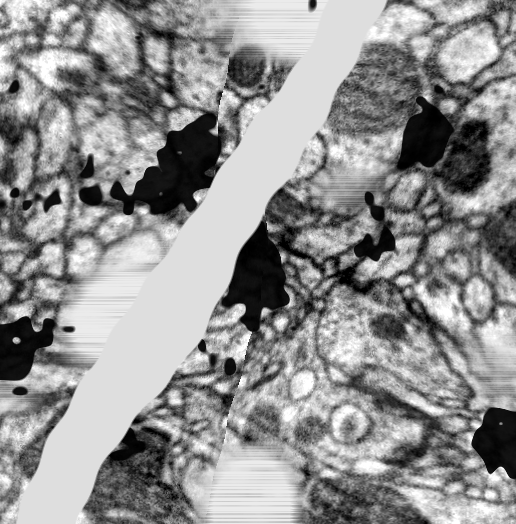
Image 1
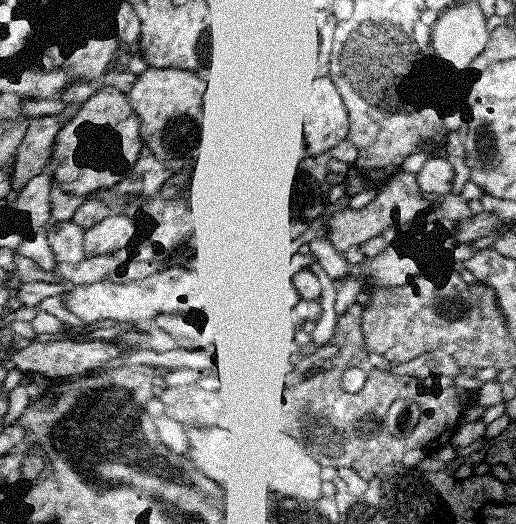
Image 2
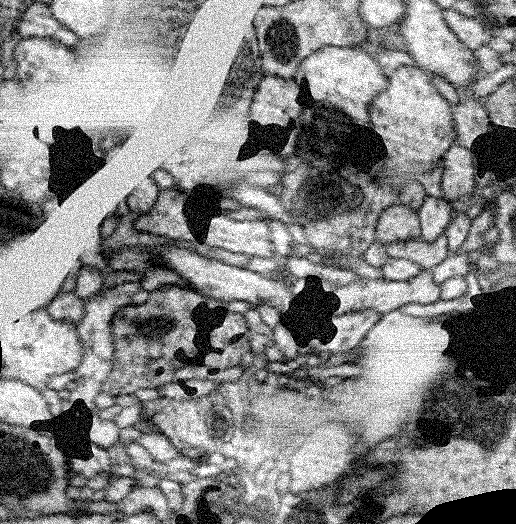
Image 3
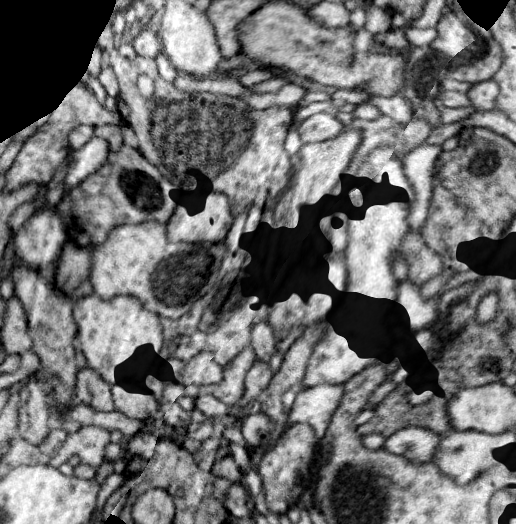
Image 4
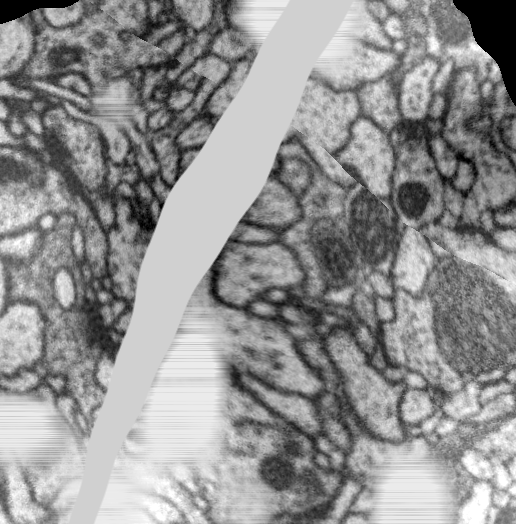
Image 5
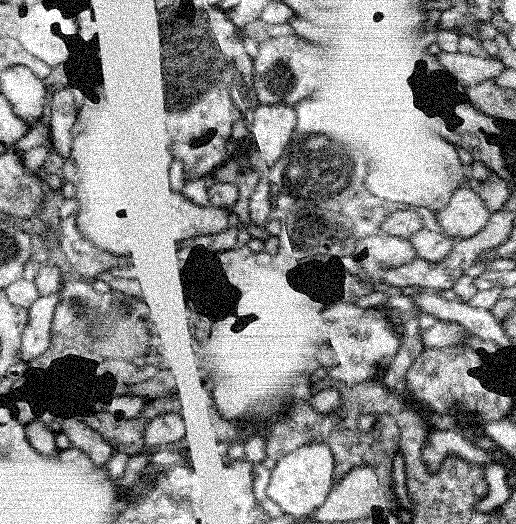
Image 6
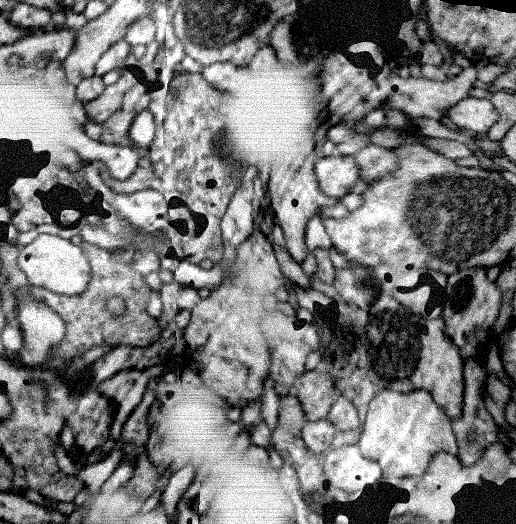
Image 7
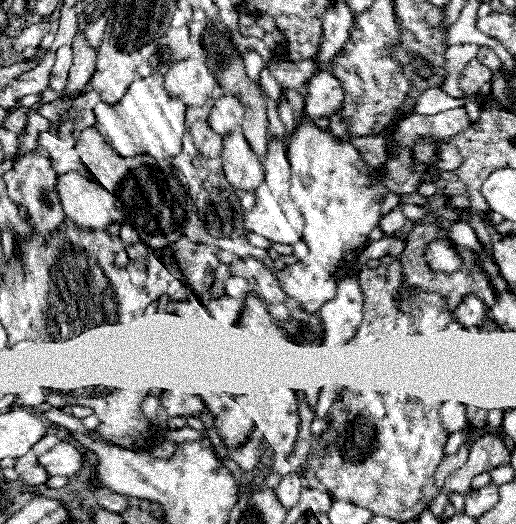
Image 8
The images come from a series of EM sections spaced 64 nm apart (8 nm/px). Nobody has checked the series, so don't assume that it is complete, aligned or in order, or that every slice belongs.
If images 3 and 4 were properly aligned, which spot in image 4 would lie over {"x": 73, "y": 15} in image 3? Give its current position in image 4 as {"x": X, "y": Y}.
{"x": 203, "y": 44}

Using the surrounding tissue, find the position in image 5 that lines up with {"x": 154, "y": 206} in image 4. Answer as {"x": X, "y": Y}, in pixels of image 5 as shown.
{"x": 400, "y": 200}

